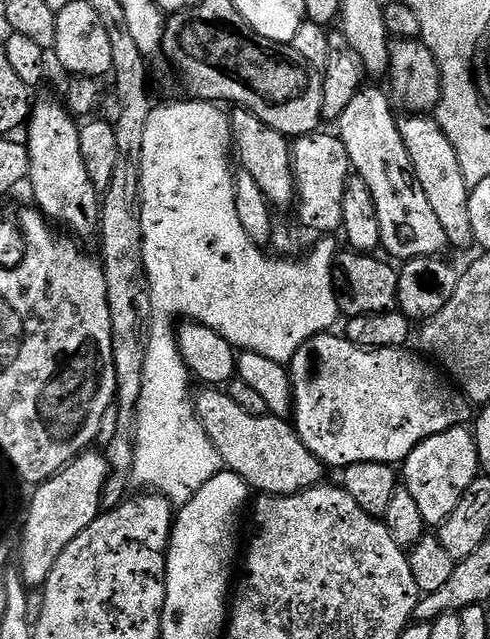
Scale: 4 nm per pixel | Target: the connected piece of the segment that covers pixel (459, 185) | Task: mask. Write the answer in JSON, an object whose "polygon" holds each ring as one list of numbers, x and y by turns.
{"polygon":[[429,113,402,114,398,118,397,128,403,137,403,145,407,145,407,153,419,177,419,185,423,185,423,193,427,193,427,201,439,225,443,225,443,233,447,233,449,247,472,248,474,242,469,208,471,188,467,185,467,177,463,177,463,165,459,165,459,153,455,153,455,145,447,141,447,133,443,133,439,121]]}

